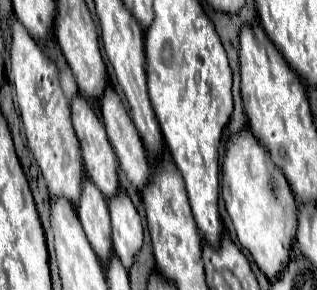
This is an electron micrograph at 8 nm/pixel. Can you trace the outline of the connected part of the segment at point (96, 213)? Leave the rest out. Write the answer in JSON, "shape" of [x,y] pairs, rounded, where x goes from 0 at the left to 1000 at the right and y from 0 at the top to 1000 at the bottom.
{"shape":[[[265,607],[259,676],[240,710],[240,738],[265,779],[278,834],[290,841],[303,883],[334,910],[353,876],[353,821],[347,821],[347,745],[328,669],[290,641],[290,621]]]}

